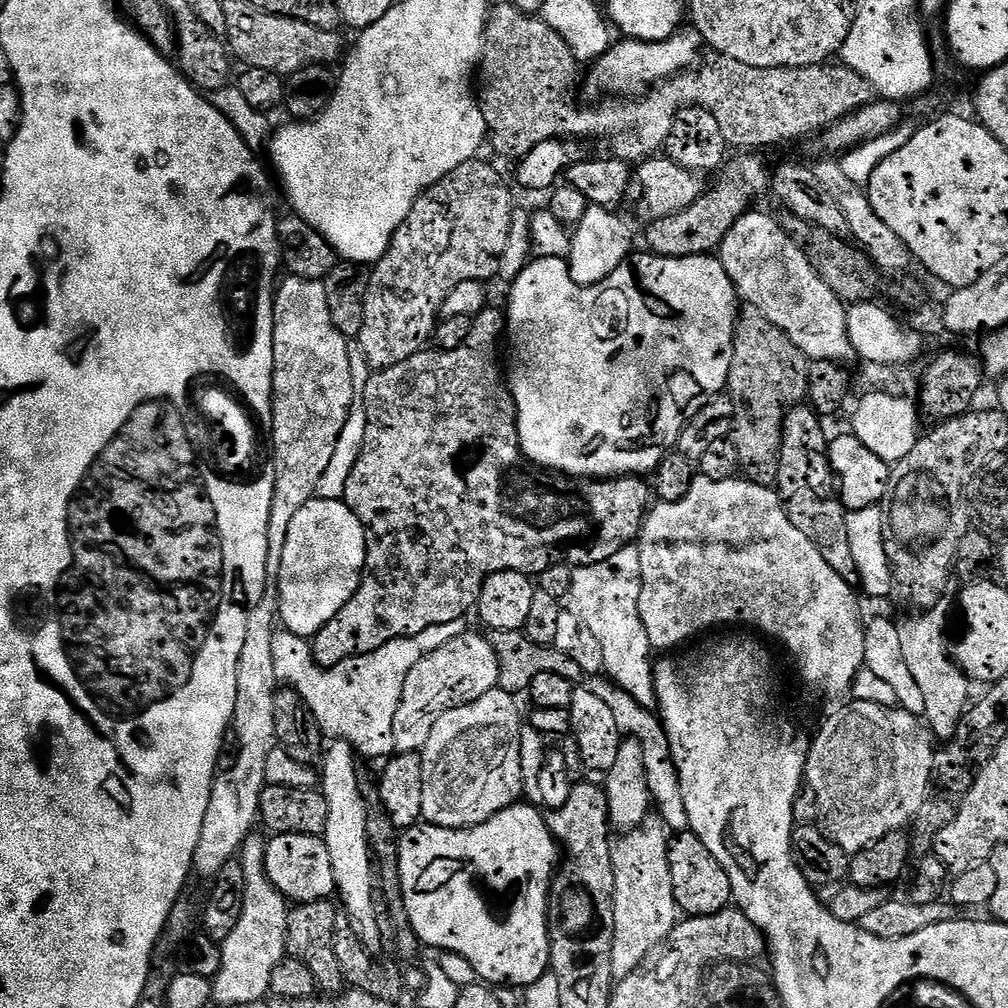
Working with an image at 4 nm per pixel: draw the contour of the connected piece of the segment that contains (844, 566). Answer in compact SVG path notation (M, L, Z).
M807 403L799 404L797 408L791 408L784 419L784 430L782 432L782 454L780 455L780 465L776 475L775 490L780 495L782 506L802 534L818 546L818 554L826 558L826 563L835 570L847 584L859 585L860 575L854 566L854 557L850 551L850 538L846 534L846 509L840 502L839 495L834 492L834 477L832 467L828 461L828 445L830 443L829 433L824 433L825 421L816 415L816 411Z

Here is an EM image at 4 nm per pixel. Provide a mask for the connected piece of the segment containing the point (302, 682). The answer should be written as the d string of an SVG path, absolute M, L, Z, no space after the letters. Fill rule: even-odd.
M467 619L446 622L442 626L430 626L422 630L422 634L413 636L400 636L396 640L386 642L378 650L374 650L365 656L355 656L346 662L338 662L338 666L333 668L319 668L312 660L311 643L303 636L296 636L287 630L276 632L274 638L274 670L276 679L281 685L292 688L310 706L310 710L316 719L316 725L320 727L321 733L325 737L345 740L351 744L352 748L361 757L369 756L370 759L376 760L379 756L388 758L394 752L394 714L398 710L398 702L402 698L402 686L406 686L406 674L426 658L438 646L453 640L455 636L461 636L464 632L469 631L470 624Z

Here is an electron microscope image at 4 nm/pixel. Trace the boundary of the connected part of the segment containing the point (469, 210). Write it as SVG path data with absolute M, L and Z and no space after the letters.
M467 160L458 170L450 170L446 178L427 188L414 202L404 225L394 234L386 254L371 269L366 318L358 337L358 347L368 360L369 369L398 366L398 362L406 362L406 358L425 351L427 344L424 343L433 339L446 294L458 282L488 282L499 270L500 259L512 236L512 192L504 185L503 178L482 160Z

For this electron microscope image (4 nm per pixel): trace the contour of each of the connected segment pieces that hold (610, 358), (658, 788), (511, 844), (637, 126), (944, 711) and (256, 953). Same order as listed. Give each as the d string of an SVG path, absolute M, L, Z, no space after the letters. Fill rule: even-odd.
M632 254L632 255L629 255L629 257L628 257L628 259L627 259L627 260L624 260L624 261L622 261L622 263L621 263L621 264L620 264L620 265L619 265L619 266L618 266L618 270L614 270L614 271L613 271L613 272L611 272L611 274L610 274L610 275L609 275L609 276L608 276L608 277L606 277L606 278L605 278L605 280L603 280L603 282L602 282L602 283L601 283L601 284L595 284L595 285L594 285L594 286L590 286L590 287L589 287L589 288L584 288L584 287L582 287L582 285L580 285L580 284L575 284L575 283L574 283L574 281L573 281L573 280L572 280L572 273L571 273L571 271L570 271L570 265L569 265L569 263L568 263L568 261L567 261L567 259L565 259L565 257L562 257L562 256L542 256L542 257L539 257L539 258L536 258L536 259L533 259L533 261L534 261L534 262L533 262L533 264L528 264L528 265L526 265L526 266L525 266L525 268L524 268L524 269L522 269L522 270L521 270L521 272L520 272L520 273L518 273L518 274L517 274L517 276L516 276L516 281L514 281L514 282L513 282L513 284L512 284L512 293L510 293L510 294L509 294L509 296L508 296L508 308L507 308L507 307L506 307L506 340L509 340L509 342L510 342L510 343L512 343L512 365L510 365L510 366L509 366L509 368L508 368L508 365L507 365L507 368L506 368L506 383L507 383L507 385L508 385L508 391L509 391L509 392L511 392L511 393L512 393L512 401L513 401L513 402L515 402L515 403L516 403L516 429L517 429L517 430L518 430L518 434L519 434L519 435L520 435L520 448L521 448L521 450L522 450L522 451L524 451L524 454L525 454L525 456L527 456L527 457L528 457L528 459L529 459L529 460L531 460L531 461L532 461L532 463L533 463L533 464L535 464L535 465L537 465L537 466L539 466L539 467L540 467L540 468L541 468L541 469L544 469L544 470L551 470L551 471L552 471L552 472L553 472L553 473L556 473L556 474L563 474L563 475L565 475L565 476L570 476L570 477L573 477L573 478L632 478L632 477L635 477L635 476L636 476L636 475L637 475L637 474L644 474L644 473L640 473L640 472L648 472L648 474L652 474L652 473L655 473L655 471L656 471L656 468L657 468L657 467L658 467L658 466L659 466L659 464L660 464L660 462L661 462L661 457L662 457L662 456L664 456L664 455L665 455L665 452L666 452L666 450L672 450L672 449L675 449L675 448L676 448L676 447L677 447L677 445L679 445L679 442L680 442L680 435L681 435L681 434L682 434L682 430L683 430L683 429L684 429L684 427L686 427L686 426L687 426L687 424L689 424L689 422L691 422L691 420L693 420L693 419L694 419L694 418L695 418L695 417L696 417L696 415L698 415L698 413L700 413L700 410L701 410L701 409L702 409L702 408L704 408L704 407L705 407L705 406L707 406L707 404L708 404L708 401L709 401L709 397L708 397L708 395L709 395L709 394L720 394L720 393L723 393L723 392L724 392L724 391L725 391L725 389L727 389L727 387L728 387L728 375L729 375L729 374L730 374L730 366L731 366L731 365L732 365L732 359L733 359L733 358L734 358L734 338L735 338L735 337L736 337L736 326L737 326L737 323L738 323L738 307L737 307L737 308L736 308L736 300L737 300L737 301L738 301L738 293L737 293L737 290L736 290L736 287L735 287L735 286L733 286L733 285L732 285L732 279L731 279L731 278L730 278L730 277L729 277L729 276L728 276L728 275L727 275L727 274L726 274L726 270L725 270L725 269L724 269L724 268L723 268L723 267L722 267L722 265L721 265L721 264L720 264L720 262L719 262L719 259L717 259L717 257L716 257L716 256L715 256L715 255L712 255L712 254L709 254L709 255L706 255L706 256L687 256L687 257L686 257L686 258L666 258L666 257L665 257L665 256L658 256L658 255L655 255L655 254L647 254L647 255L648 255L648 256L636 256L636 255L637 255L637 254Z
M607 675L592 676L587 679L586 687L613 711L614 722L617 723L621 737L636 739L642 746L645 759L647 786L651 792L657 813L663 818L671 831L683 832L689 829L689 816L686 814L685 799L682 798L681 782L678 778L677 767L674 766L673 754L670 750L669 739L666 738L664 725L659 717L640 703L626 690L622 690Z
M517 802L506 810L494 814L486 822L473 828L443 828L433 824L417 823L407 829L399 837L400 842L400 881L402 894L406 902L408 917L412 929L416 931L417 941L421 945L429 944L432 948L440 948L441 953L453 952L470 962L474 966L477 977L492 986L507 986L515 990L529 988L542 974L550 968L550 938L548 937L548 892L552 888L552 878L558 868L558 845L550 834L548 821L540 812L528 802Z
M514 2L493 3L484 27L483 54L478 65L476 86L476 97L488 127L490 148L492 144L498 155L505 156L512 162L519 162L534 146L551 139L579 142L605 140L612 147L611 155L615 159L643 162L655 157L659 153L656 151L659 148L661 151L667 145L668 137L672 135L674 118L682 108L704 108L714 114L714 118L718 118L718 124L722 126L722 132L726 134L731 149L764 150L760 148L788 144L791 140L800 140L803 136L810 135L811 132L823 133L842 118L871 104L874 99L874 89L870 82L843 62L825 62L805 68L759 68L746 66L746 62L738 62L738 58L729 56L716 54L711 58L713 60L705 59L699 66L681 72L670 80L661 80L639 98L612 98L595 106L588 106L592 108L583 108L576 101L582 68L574 58L570 46L566 46L562 34L558 34L558 30L550 30L550 26L539 15L531 16L518 10Z
M937 606L921 611L913 620L899 625L902 638L902 658L906 658L906 667L914 682L922 690L922 699L926 702L923 719L937 741L947 742L958 730L958 722L970 707L968 687L970 681L964 671L957 666L950 644L944 641L944 631L948 620L944 617L943 607Z
M253 834L246 837L239 850L242 874L246 874L246 894L242 902L242 918L238 918L234 934L222 942L221 969L212 985L215 1003L239 1006L242 1002L265 999L270 992L271 974L286 957L290 904L266 874L267 849L265 837Z

